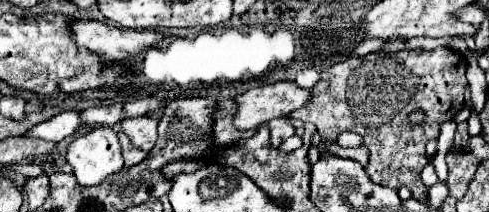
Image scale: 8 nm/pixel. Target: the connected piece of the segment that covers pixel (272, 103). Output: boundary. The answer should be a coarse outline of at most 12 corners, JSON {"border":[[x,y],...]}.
{"border":[[293,81],[263,85],[233,101],[237,129],[287,117],[311,91]]}

